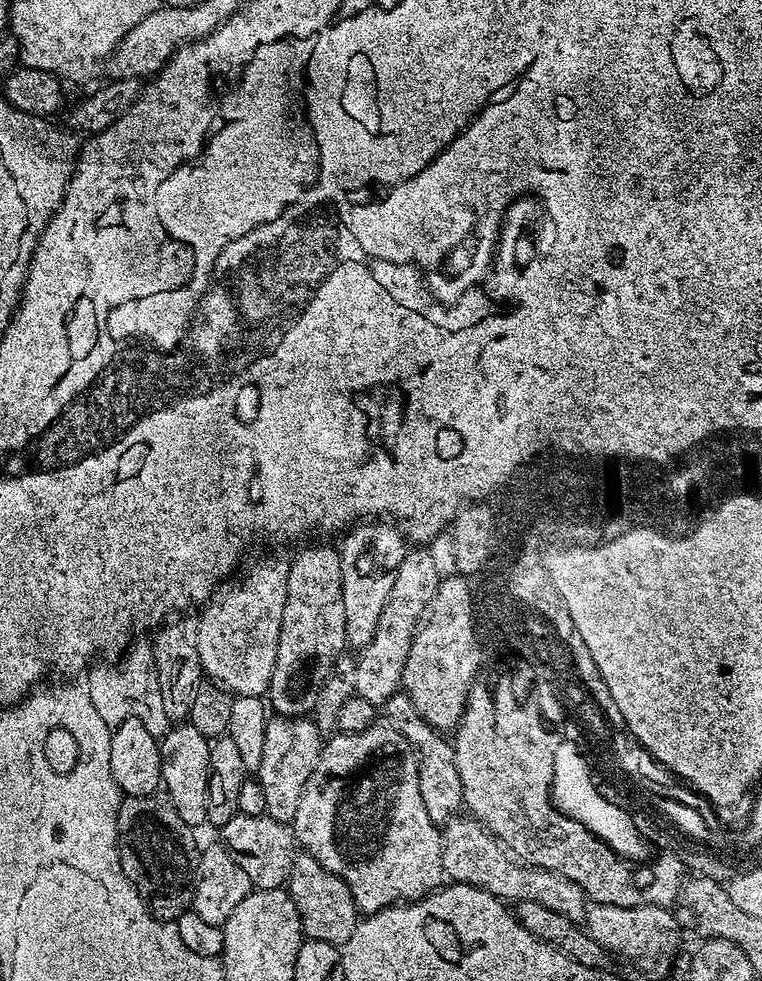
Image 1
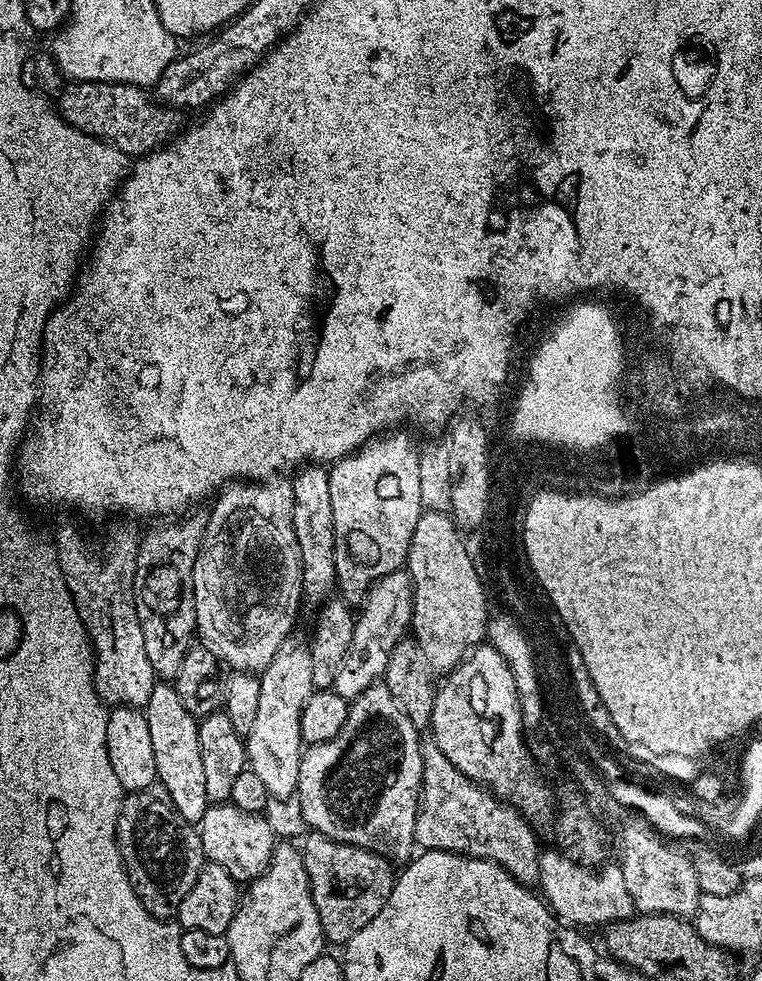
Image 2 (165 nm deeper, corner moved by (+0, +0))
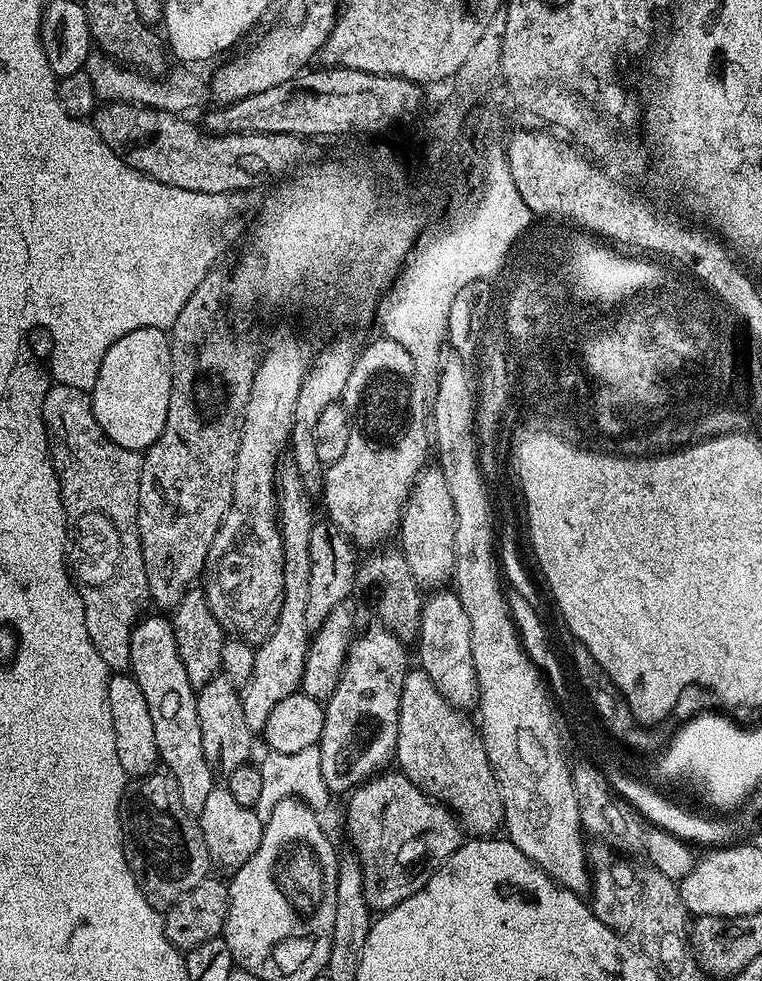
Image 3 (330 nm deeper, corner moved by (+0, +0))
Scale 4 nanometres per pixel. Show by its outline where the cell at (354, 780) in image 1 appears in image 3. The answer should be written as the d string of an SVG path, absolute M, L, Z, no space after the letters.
M383 626L368 628L352 641L348 660L340 675L334 694L324 704L324 729L318 745L322 778L329 793L351 793L359 788L366 778L372 778L393 763L398 742L398 706L402 698L402 682L410 670L405 641Z

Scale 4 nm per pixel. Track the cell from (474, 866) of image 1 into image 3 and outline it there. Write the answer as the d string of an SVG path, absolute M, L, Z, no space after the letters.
M409 670L402 682L402 698L398 706L398 742L394 760L399 771L410 778L414 786L421 788L433 800L447 804L456 813L456 819L460 821L465 833L476 838L488 838L499 833L504 822L502 794L477 725L473 721L471 724L464 716L467 715L461 709L442 698L438 686L430 682L425 672Z

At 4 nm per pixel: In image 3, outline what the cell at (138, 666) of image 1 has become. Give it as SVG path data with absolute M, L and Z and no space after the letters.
M53 383L44 399L42 414L44 415L44 425L48 428L48 447L52 450L52 465L56 467L56 476L60 479L60 493L64 503L64 513L68 519L68 538L70 543L66 553L66 560L70 565L72 583L76 585L78 594L82 598L82 606L86 610L86 630L90 634L90 642L94 642L94 650L98 650L98 654L102 654L102 662L106 662L106 666L113 673L120 674L130 665L132 631L136 626L137 620L141 619L142 611L140 612L140 607L143 606L144 600L146 604L146 601L149 599L146 566L142 558L142 542L140 541L140 531L136 521L136 515L138 514L138 486L140 485L140 471L144 468L144 461L139 451L123 449L122 446L116 445L114 441L107 437L107 434L102 430L102 426L95 420L91 395L78 390L78 386Z

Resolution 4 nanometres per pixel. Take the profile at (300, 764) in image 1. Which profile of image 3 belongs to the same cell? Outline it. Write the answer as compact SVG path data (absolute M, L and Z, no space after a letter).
M292 466L286 467L278 476L278 523L280 525L280 537L284 547L284 597L282 598L282 610L276 619L274 630L256 648L254 658L254 672L242 686L242 714L246 717L246 726L250 726L253 734L263 733L266 726L266 718L270 718L274 706L282 702L282 698L290 698L290 694L298 691L302 670L306 666L306 654L310 643L310 633L306 626L306 602L310 587L310 530L314 523L312 516L313 501L304 489L300 475Z

